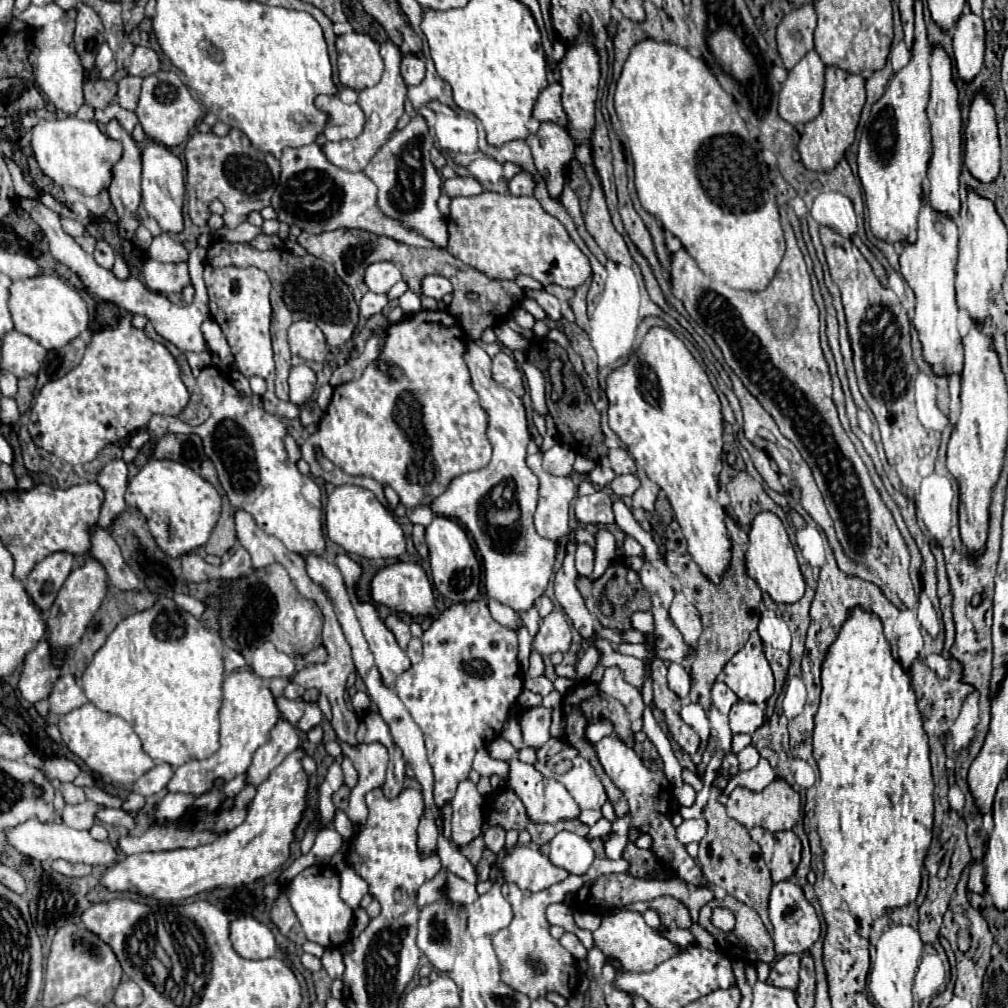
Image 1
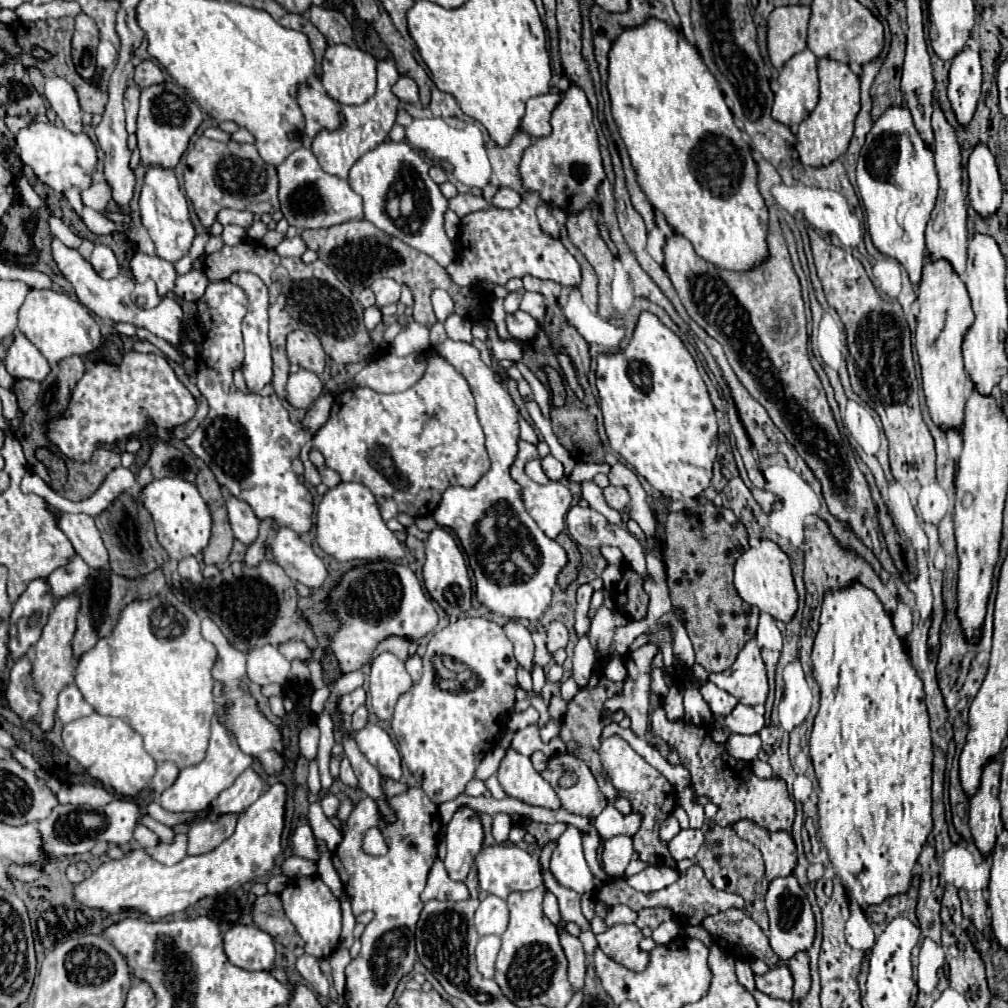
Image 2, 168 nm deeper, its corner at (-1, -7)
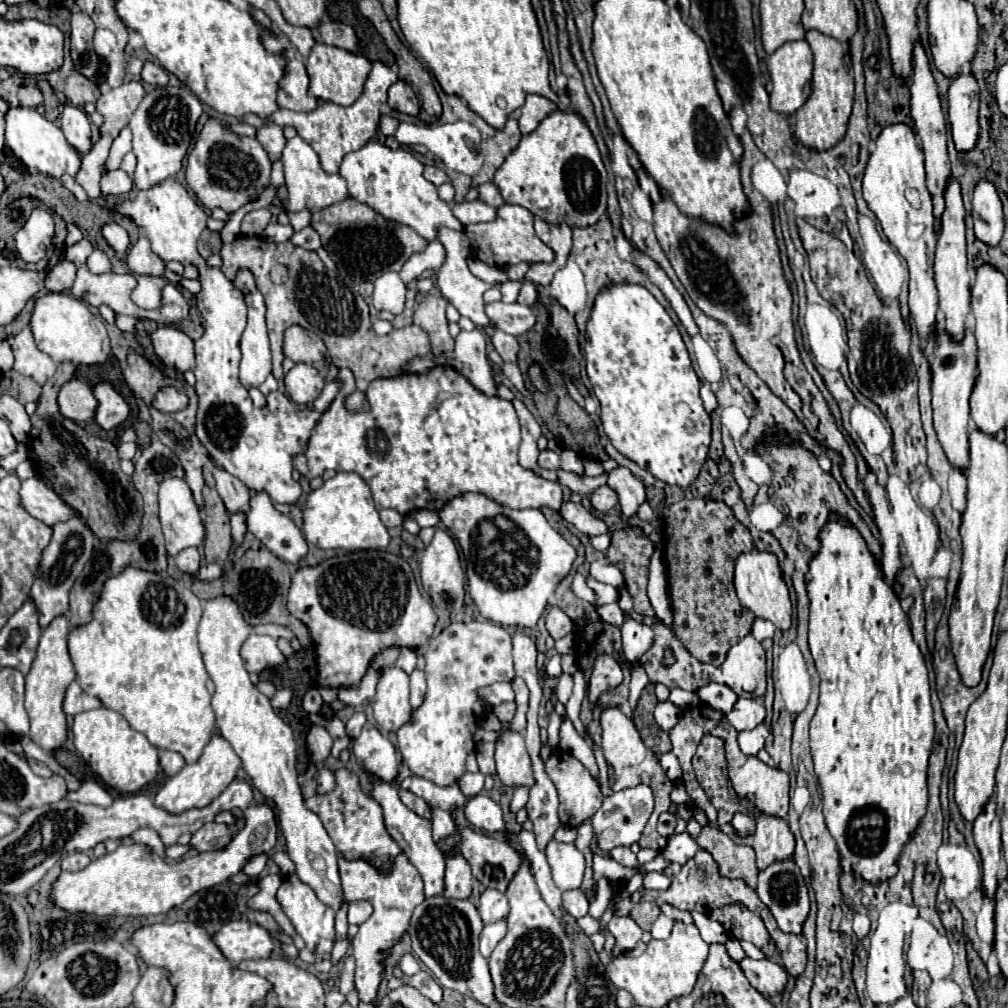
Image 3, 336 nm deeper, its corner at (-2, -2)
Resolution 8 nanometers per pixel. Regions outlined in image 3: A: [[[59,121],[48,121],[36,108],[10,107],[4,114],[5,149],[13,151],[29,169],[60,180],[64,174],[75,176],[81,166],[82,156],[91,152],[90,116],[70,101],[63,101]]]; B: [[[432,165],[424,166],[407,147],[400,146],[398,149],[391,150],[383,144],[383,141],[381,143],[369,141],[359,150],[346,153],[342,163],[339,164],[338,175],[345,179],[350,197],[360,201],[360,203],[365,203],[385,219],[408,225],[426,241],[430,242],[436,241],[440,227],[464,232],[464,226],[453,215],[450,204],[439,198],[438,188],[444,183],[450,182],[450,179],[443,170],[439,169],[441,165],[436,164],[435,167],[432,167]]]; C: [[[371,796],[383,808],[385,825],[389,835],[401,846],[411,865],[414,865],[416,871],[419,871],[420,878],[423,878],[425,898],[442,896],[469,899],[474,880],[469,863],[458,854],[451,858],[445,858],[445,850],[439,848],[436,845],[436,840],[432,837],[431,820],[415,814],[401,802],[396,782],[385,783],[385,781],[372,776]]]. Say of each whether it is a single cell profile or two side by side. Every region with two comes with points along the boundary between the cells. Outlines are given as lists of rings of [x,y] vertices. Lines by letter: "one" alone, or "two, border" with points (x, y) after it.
A: two, border (58, 122), (66, 141), (82, 155)
B: two, border (424, 166), (422, 175), (438, 187)
C: two, border (446, 858), (443, 877), (442, 895)

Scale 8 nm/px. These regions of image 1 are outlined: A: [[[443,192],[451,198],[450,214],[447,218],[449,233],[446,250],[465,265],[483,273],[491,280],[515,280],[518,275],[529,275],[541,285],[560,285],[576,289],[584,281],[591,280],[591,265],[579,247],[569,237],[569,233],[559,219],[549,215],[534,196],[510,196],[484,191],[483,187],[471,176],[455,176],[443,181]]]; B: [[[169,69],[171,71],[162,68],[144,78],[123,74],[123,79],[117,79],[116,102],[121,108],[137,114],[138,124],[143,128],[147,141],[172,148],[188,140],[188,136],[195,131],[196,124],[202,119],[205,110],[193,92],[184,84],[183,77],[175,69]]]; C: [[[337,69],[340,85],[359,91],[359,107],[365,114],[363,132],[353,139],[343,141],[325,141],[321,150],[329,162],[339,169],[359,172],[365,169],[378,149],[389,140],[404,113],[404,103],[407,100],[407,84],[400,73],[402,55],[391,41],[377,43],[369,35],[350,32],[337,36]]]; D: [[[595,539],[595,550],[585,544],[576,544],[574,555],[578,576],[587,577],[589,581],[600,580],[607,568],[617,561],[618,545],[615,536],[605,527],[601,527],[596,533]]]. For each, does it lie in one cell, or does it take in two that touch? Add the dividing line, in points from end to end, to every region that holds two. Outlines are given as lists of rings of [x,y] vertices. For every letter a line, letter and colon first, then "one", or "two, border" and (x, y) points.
A: two, border (483, 191), (472, 196), (454, 196), (451, 199)
B: two, border (142, 78), (139, 98), (134, 112)
C: two, border (380, 44), (379, 54), (383, 63), (380, 78), (375, 84), (363, 88), (359, 92)
D: two, border (594, 550), (593, 570), (588, 577)

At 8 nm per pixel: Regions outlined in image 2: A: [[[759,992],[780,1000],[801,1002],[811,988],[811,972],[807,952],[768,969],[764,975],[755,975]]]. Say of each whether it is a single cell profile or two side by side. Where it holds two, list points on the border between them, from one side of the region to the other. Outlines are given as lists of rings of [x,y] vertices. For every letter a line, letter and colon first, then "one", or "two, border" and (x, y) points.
A: two, border (784, 963), (789, 967), (789, 972), (793, 979), (793, 999)

